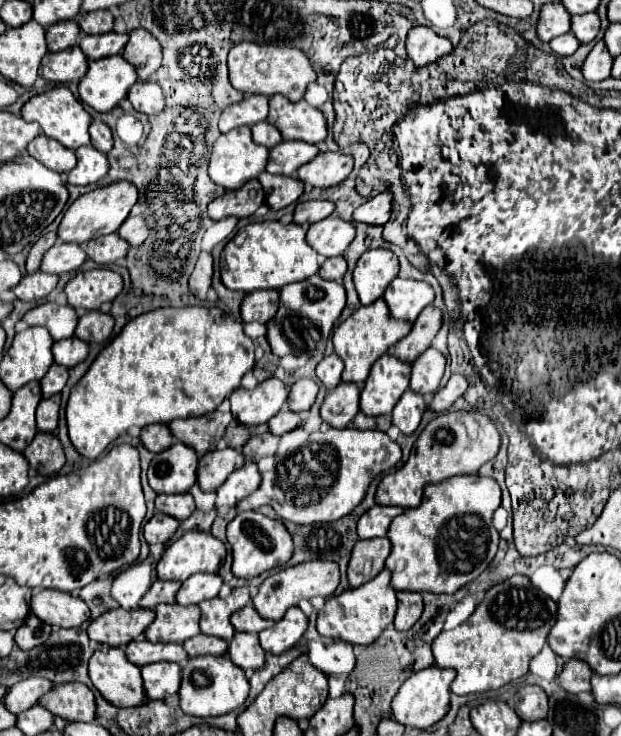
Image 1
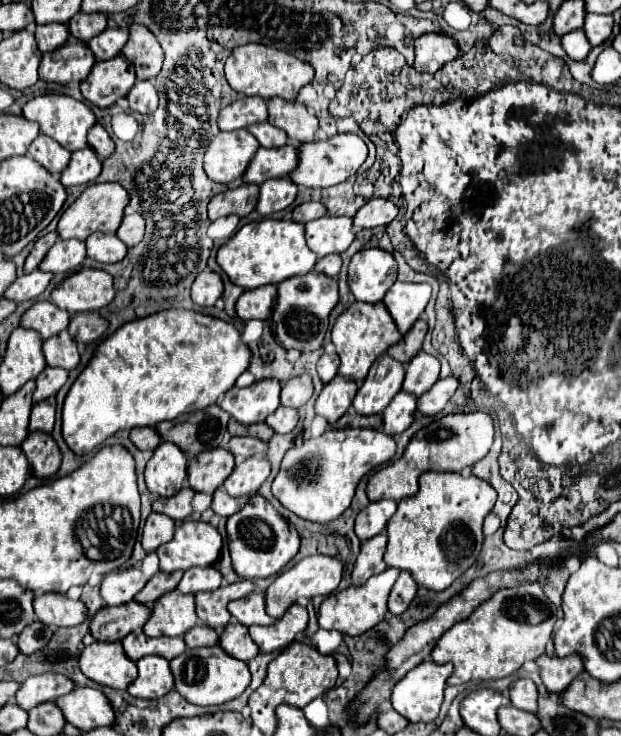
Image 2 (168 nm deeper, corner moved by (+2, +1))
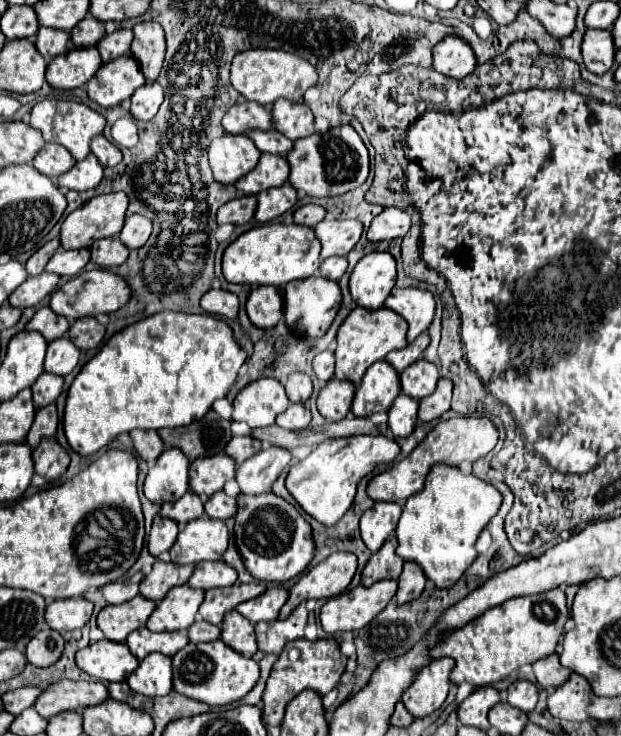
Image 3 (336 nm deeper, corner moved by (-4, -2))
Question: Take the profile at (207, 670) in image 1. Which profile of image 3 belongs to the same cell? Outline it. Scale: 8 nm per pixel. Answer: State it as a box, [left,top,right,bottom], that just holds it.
[172,640,260,706]

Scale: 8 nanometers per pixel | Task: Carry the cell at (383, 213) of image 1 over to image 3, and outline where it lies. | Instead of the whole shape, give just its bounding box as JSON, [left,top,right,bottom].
[368,208,410,242]

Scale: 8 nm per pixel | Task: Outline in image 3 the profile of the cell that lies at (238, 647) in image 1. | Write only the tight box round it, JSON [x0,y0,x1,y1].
[222,612,258,656]

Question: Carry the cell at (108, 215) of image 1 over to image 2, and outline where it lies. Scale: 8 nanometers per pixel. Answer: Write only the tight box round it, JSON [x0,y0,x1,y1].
[58,183,130,241]

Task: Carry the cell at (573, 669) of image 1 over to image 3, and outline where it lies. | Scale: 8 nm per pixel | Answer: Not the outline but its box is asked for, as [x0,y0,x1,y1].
[532,654,572,690]

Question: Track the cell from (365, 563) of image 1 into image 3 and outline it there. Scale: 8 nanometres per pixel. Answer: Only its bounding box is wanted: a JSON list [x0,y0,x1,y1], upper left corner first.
[362,536,402,586]

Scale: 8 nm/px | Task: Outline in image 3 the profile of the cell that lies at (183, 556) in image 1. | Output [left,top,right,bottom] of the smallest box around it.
[170,518,228,564]

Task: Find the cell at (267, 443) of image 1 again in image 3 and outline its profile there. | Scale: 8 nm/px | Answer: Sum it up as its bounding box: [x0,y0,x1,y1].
[226,436,262,462]

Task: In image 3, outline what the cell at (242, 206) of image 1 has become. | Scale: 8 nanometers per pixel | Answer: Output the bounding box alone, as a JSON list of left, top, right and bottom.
[218,196,256,224]

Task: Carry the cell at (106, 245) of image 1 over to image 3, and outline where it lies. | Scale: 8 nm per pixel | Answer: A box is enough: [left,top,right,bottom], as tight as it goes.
[90,236,128,268]

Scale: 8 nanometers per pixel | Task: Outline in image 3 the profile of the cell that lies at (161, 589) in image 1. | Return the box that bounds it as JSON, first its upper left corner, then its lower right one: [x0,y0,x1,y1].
[140,560,194,602]

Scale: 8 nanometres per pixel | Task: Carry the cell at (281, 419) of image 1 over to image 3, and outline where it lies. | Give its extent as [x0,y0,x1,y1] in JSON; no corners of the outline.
[276,404,310,430]

